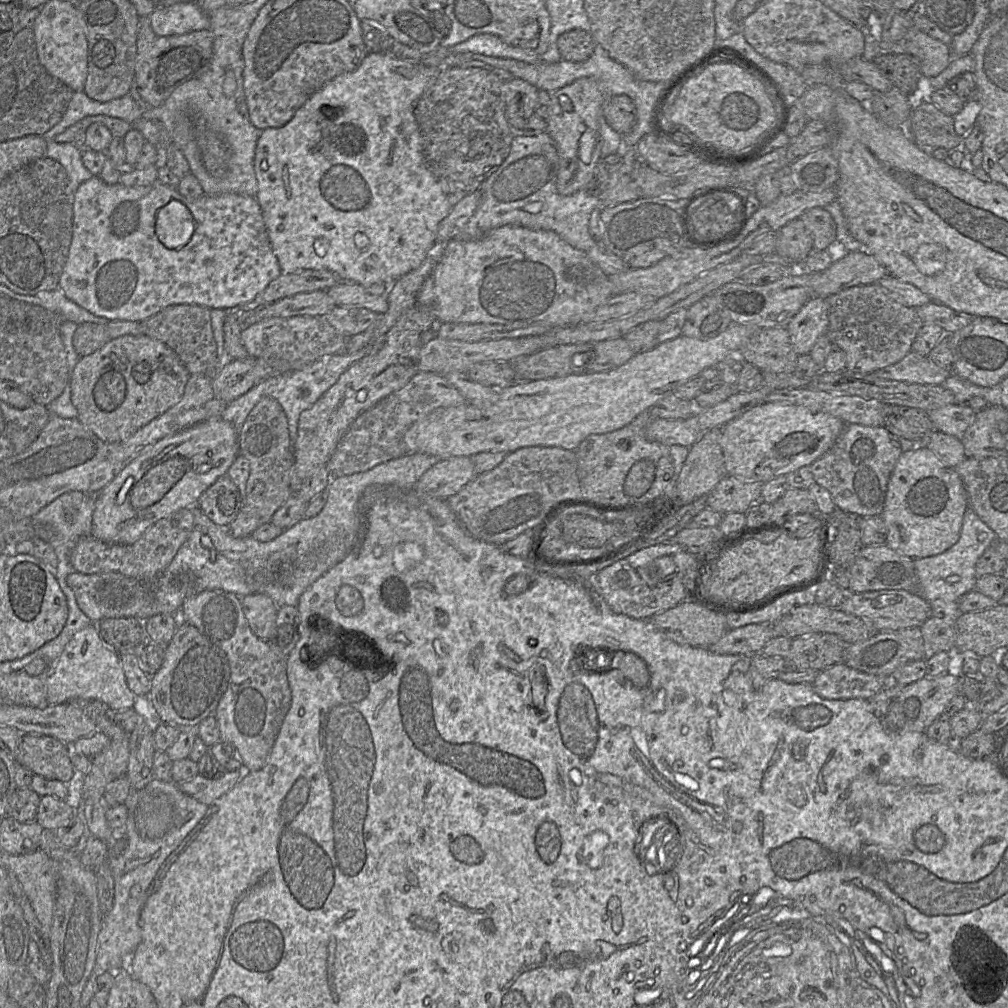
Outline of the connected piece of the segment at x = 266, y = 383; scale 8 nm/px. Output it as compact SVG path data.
M366 345L353 354L326 355L314 363L296 371L266 378L256 384L245 394L228 403L222 413L222 418L230 422L239 431L254 406L265 396L276 399L282 406L289 429L289 437L294 443L298 434L298 421L300 414L310 408L328 389L330 389L340 376L355 362L372 351L372 345Z

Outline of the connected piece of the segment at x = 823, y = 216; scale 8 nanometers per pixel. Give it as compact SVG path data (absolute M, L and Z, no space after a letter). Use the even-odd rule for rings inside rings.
M812 208L799 217L813 241L814 251L833 250L836 241L836 224L824 208Z

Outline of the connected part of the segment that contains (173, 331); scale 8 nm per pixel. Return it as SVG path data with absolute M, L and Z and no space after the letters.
M196 304L172 305L139 323L141 334L173 349L190 375L212 373L219 366L219 352L213 336L209 308Z

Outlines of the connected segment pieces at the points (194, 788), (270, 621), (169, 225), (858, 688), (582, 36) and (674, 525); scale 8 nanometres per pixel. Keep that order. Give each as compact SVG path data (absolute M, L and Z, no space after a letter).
M242 763L240 770L229 771L219 778L206 778L197 774L190 780L179 784L180 789L201 803L211 805L216 799L232 789L243 776L245 771L250 771Z
M250 594L241 598L242 610L253 634L266 641L275 627L278 607L267 595Z
M177 201L161 207L155 217L155 234L168 249L185 245L194 232L194 222L187 208Z
M840 662L821 670L811 685L825 699L870 699L889 682L890 678L861 672Z
M575 29L562 33L557 39L557 47L562 60L570 62L586 61L594 51L596 42L590 31Z
M703 495L689 504L676 507L668 517L663 517L658 526L639 540L627 552L630 555L640 549L673 540L674 536L692 521L700 511L707 507L707 495Z

